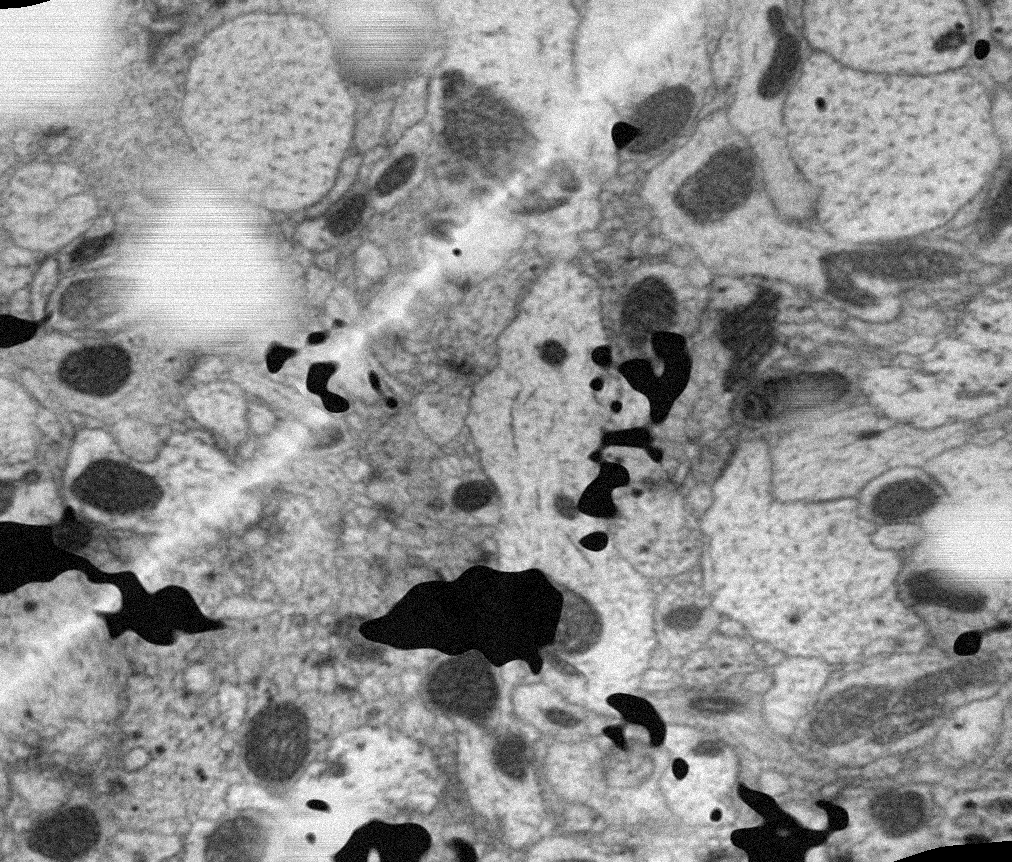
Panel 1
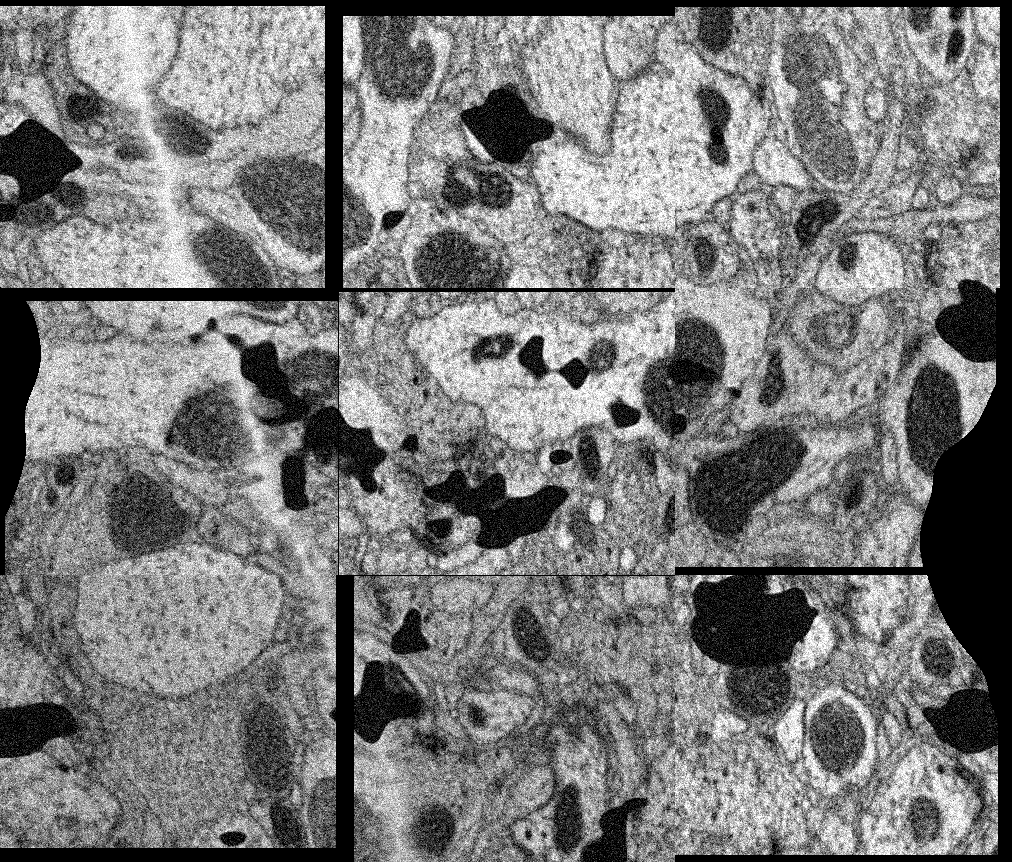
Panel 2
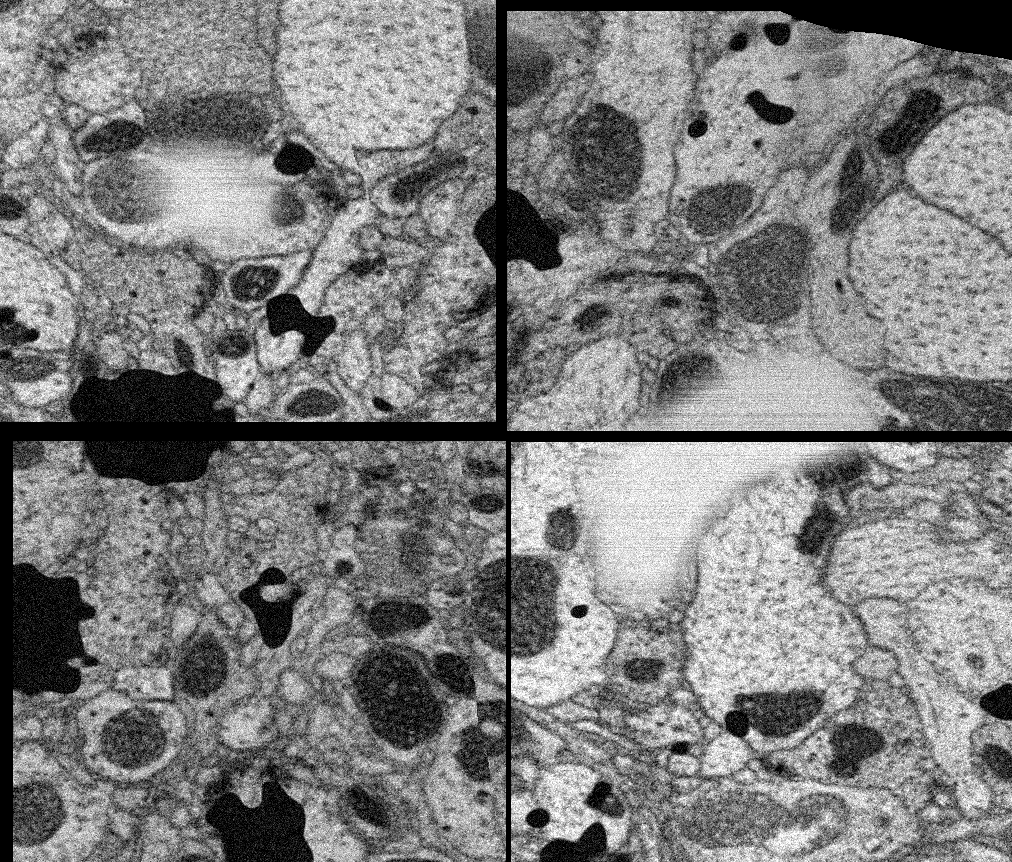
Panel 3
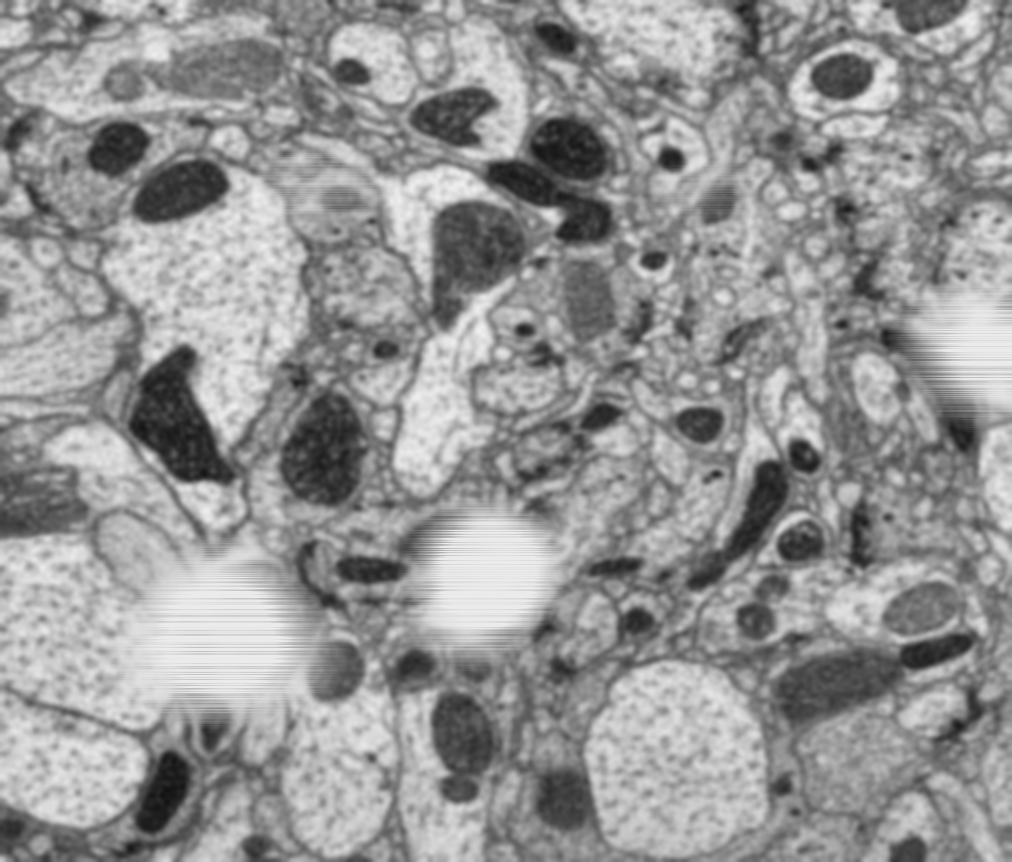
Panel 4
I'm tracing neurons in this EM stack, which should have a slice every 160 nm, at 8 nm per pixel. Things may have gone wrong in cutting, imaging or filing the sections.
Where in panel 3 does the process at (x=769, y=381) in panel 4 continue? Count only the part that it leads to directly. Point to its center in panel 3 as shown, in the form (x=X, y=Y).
(x=260, y=394)

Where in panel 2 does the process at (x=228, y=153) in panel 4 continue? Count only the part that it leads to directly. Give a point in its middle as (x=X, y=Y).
(x=776, y=166)

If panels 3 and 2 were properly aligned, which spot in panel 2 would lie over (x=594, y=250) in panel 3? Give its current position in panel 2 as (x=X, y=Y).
(x=348, y=392)

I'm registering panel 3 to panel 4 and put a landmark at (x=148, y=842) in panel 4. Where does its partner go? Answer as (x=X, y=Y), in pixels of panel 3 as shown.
(x=929, y=88)

